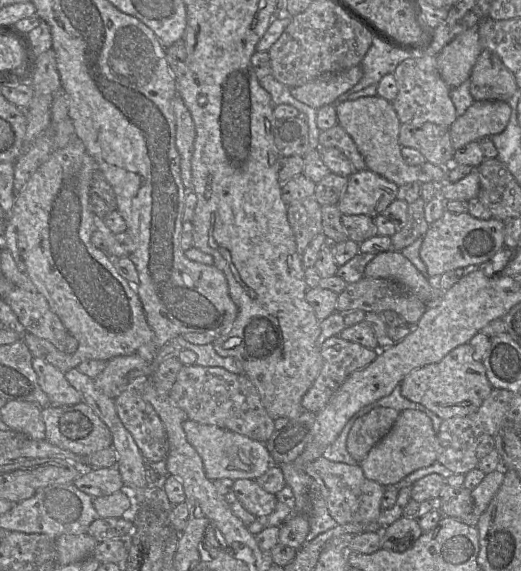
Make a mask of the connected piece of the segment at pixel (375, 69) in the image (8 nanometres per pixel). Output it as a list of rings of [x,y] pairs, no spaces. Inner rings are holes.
[[[373,37],[371,47],[361,62],[363,76],[348,94],[378,84],[383,76],[395,71],[397,66],[408,58],[423,56],[424,51],[406,52],[394,48],[377,37]]]

